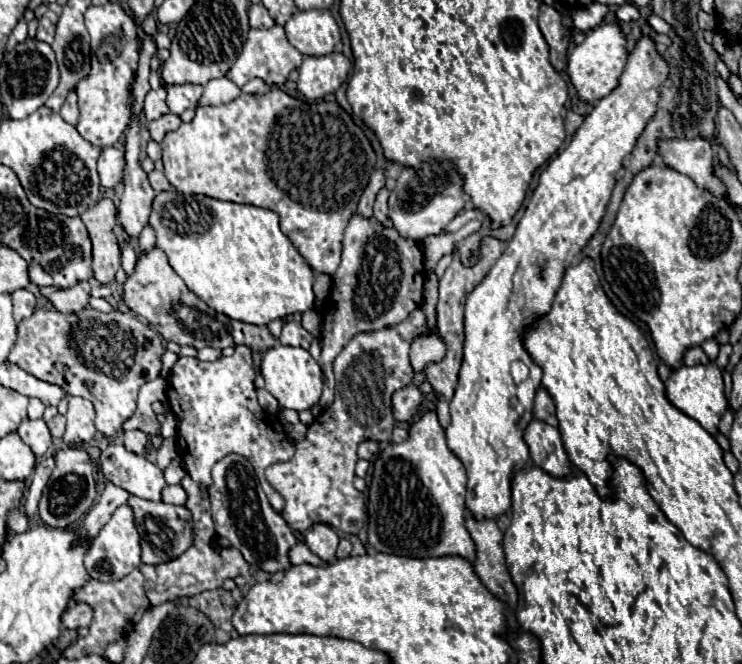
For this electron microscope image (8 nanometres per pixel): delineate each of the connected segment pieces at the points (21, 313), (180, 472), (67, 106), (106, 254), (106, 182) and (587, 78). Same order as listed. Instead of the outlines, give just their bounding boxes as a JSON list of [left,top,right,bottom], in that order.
[[12,290,36,322],[164,458,186,484],[60,92,80,126],[82,198,120,284],[98,146,124,188],[566,24,628,104]]

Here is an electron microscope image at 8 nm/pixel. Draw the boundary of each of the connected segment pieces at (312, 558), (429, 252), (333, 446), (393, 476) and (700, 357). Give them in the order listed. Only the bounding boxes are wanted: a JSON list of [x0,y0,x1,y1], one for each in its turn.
[[290,542,326,566],[420,220,481,273],[264,308,426,534],[368,410,476,560],[684,348,708,366]]

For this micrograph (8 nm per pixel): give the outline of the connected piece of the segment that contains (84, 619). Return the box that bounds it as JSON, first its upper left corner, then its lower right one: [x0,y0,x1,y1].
[60,602,92,630]

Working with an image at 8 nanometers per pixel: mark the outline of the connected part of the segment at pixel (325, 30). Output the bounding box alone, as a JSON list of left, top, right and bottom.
[286,10,340,56]

